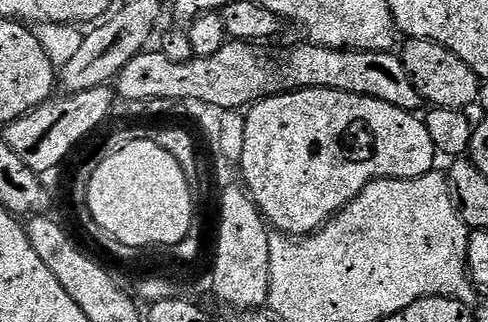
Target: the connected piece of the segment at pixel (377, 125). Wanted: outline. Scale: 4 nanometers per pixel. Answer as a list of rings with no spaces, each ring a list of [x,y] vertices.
[[[297,89],[294,93],[278,93],[274,97],[266,97],[262,101],[257,101],[247,110],[244,118],[244,142],[242,143],[242,155],[238,162],[240,173],[244,176],[245,183],[243,182],[243,184],[246,186],[246,192],[256,202],[256,208],[260,210],[261,217],[273,230],[301,238],[316,232],[317,229],[323,229],[328,221],[340,209],[344,209],[350,204],[371,181],[380,178],[414,180],[416,177],[424,176],[437,168],[438,154],[434,142],[430,139],[430,131],[426,131],[423,127],[400,129],[404,125],[405,117],[406,115],[401,109],[390,103],[382,103],[382,99],[343,93],[337,89]]]

